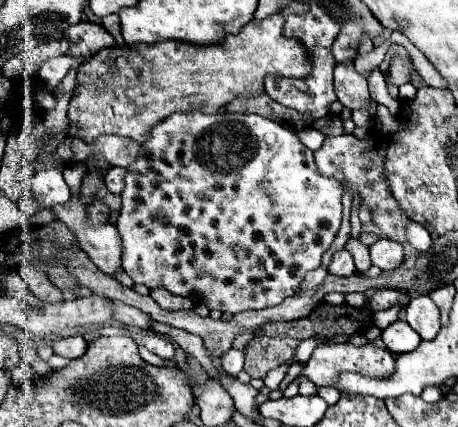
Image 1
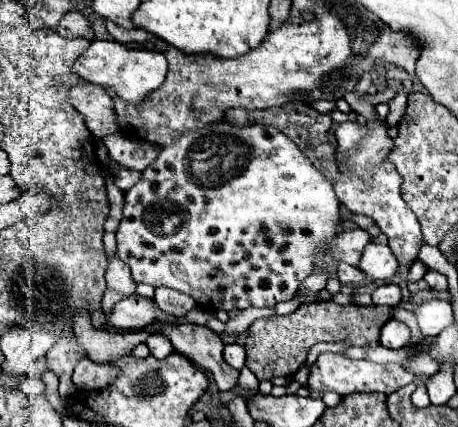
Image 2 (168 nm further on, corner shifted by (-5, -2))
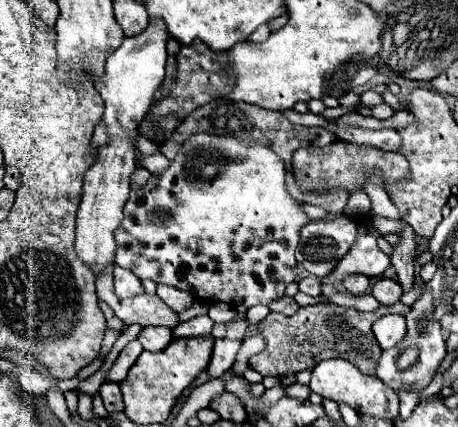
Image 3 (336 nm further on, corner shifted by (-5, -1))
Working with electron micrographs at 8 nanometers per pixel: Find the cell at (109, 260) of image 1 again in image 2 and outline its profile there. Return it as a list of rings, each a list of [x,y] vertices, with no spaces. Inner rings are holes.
[[[108,256],[108,268],[106,268],[106,282],[108,288],[122,292],[126,296],[136,292],[136,282],[130,276],[130,268],[126,262],[122,262],[118,256]]]

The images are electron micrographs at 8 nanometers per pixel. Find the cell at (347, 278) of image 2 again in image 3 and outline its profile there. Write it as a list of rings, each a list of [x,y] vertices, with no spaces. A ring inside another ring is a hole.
[[[348,275],[348,277],[342,281],[342,285],[344,285],[346,291],[352,293],[352,295],[364,295],[364,293],[368,291],[368,287],[370,287],[370,279],[364,277],[364,275]]]

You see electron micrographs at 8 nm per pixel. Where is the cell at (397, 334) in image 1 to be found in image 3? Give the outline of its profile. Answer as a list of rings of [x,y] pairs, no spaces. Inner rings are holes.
[[[386,315],[374,321],[372,331],[382,349],[390,349],[400,343],[406,335],[406,321],[402,315]]]

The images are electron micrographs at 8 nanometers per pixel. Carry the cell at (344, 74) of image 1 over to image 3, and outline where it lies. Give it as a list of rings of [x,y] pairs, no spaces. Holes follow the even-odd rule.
[[[408,227],[402,235],[402,241],[398,245],[394,245],[394,253],[392,253],[392,265],[396,269],[398,275],[398,283],[402,287],[402,291],[410,291],[412,283],[414,283],[414,231]]]

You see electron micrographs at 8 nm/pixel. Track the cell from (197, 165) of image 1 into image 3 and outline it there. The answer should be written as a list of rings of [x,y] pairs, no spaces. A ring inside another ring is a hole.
[[[196,133],[188,137],[188,141],[180,147],[180,153],[176,159],[170,163],[170,167],[164,173],[152,175],[148,183],[140,189],[130,191],[130,197],[124,205],[124,219],[120,227],[116,229],[116,265],[132,271],[138,279],[152,279],[154,283],[166,283],[176,289],[190,291],[202,301],[224,301],[230,305],[244,305],[252,307],[256,303],[268,305],[274,299],[280,299],[284,295],[284,289],[288,283],[296,279],[296,259],[294,259],[294,249],[298,245],[300,229],[302,225],[308,223],[308,215],[300,209],[298,201],[290,197],[290,193],[284,187],[286,171],[280,161],[280,157],[266,145],[262,143],[248,143],[248,141],[238,141],[234,137],[218,137],[218,135],[208,135],[208,133]]]

